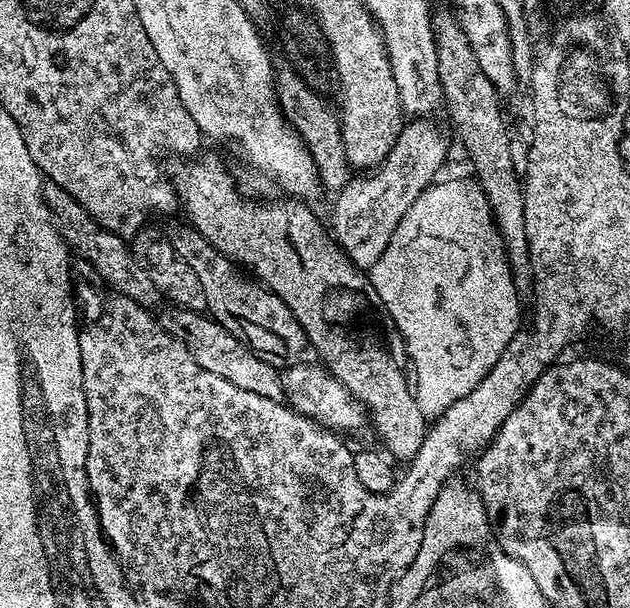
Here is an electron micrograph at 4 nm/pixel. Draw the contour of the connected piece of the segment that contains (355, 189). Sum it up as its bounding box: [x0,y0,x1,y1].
[329,116,447,272]

